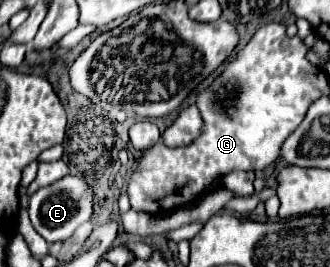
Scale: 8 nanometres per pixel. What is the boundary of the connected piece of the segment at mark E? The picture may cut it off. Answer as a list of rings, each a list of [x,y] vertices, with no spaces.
[[[67,174],[61,180],[39,188],[29,200],[29,216],[35,230],[49,242],[67,240],[83,222],[93,216],[95,208],[95,188],[79,174]]]

